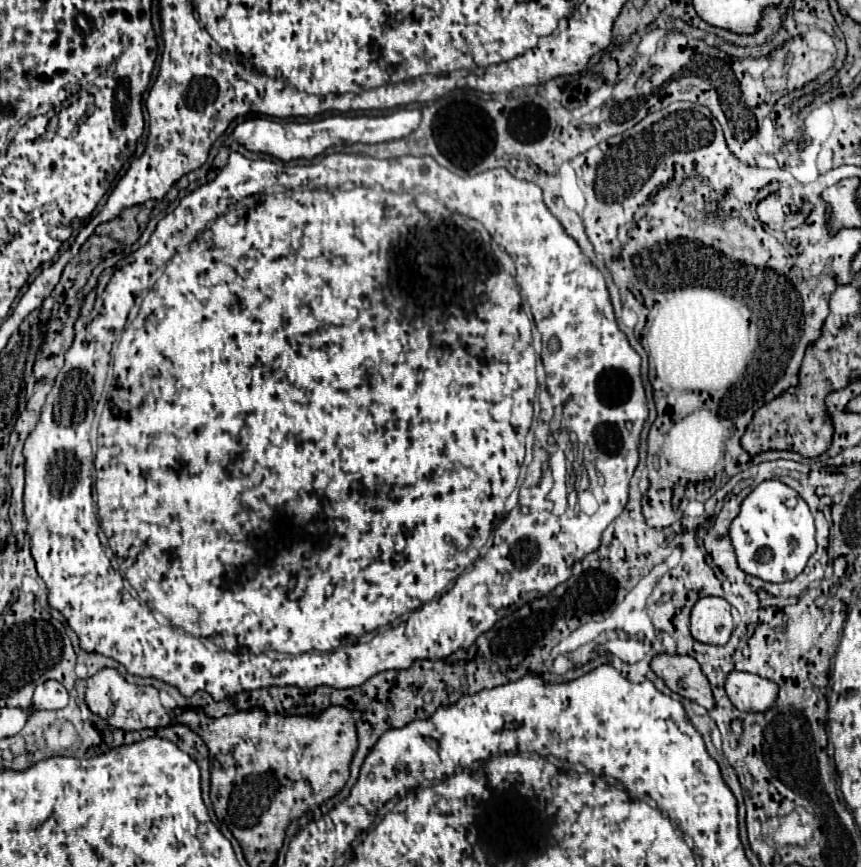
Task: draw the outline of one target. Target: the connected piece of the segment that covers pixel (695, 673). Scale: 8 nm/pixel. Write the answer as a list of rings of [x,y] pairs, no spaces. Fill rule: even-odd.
[[[659,654],[651,662],[651,670],[663,678],[663,682],[683,698],[697,702],[699,706],[711,710],[715,708],[715,698],[709,686],[707,676],[701,672],[701,666],[691,656],[671,656]]]

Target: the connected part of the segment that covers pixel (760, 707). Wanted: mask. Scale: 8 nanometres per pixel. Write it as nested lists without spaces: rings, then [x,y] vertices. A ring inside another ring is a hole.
[[[731,672],[725,682],[729,700],[743,712],[767,712],[779,694],[779,686],[749,672]]]

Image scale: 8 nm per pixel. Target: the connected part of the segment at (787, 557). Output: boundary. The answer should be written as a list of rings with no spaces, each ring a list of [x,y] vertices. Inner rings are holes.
[[[765,480],[743,500],[729,536],[741,570],[765,582],[787,582],[803,572],[815,552],[815,524],[807,502],[781,480]]]

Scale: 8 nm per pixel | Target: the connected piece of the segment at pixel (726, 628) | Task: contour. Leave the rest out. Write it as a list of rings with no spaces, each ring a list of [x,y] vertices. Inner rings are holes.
[[[719,596],[701,598],[691,610],[691,634],[703,644],[727,644],[733,632],[731,604]]]

